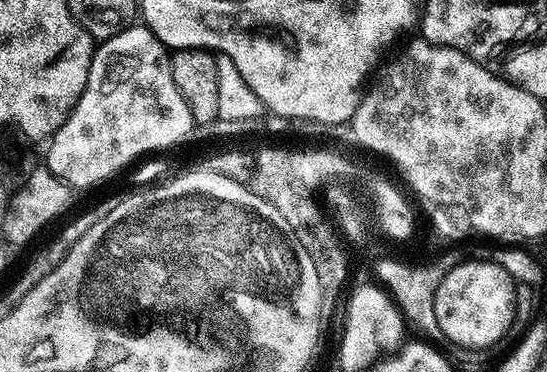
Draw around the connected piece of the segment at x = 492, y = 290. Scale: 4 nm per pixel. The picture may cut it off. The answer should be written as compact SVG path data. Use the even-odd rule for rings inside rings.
M488 260L458 261L435 292L434 310L442 335L460 349L488 350L509 334L516 315L517 283L499 264Z

